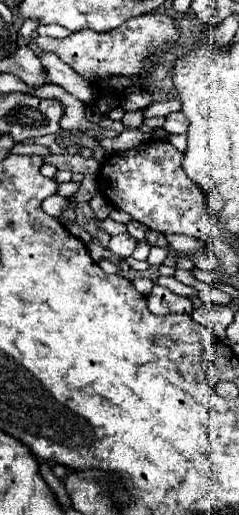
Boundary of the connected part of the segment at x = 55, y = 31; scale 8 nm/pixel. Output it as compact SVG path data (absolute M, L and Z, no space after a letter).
M57 24L39 25L36 31L40 36L53 38L64 38L69 36L69 30Z

